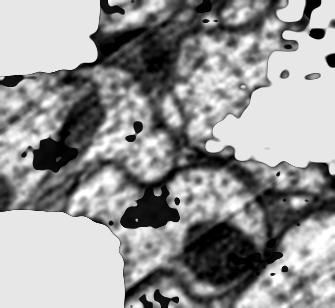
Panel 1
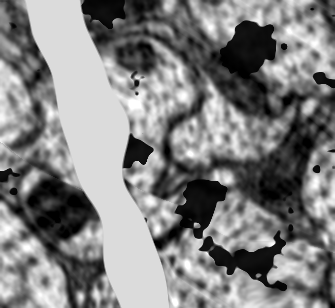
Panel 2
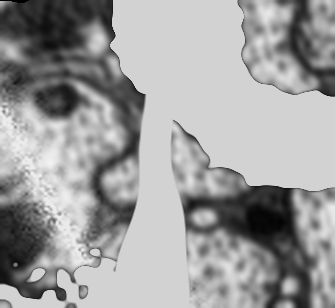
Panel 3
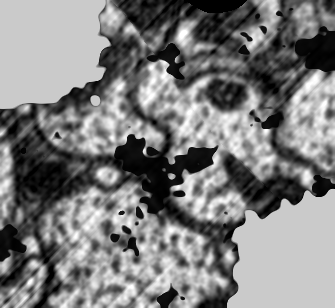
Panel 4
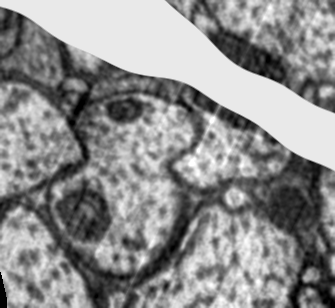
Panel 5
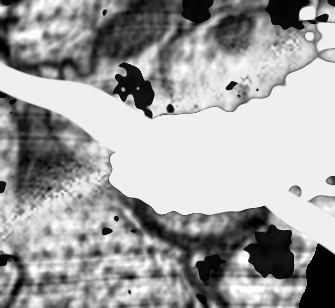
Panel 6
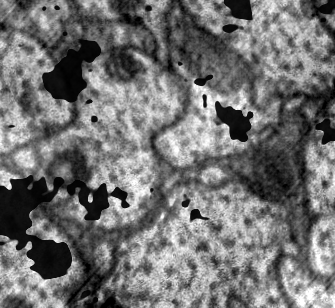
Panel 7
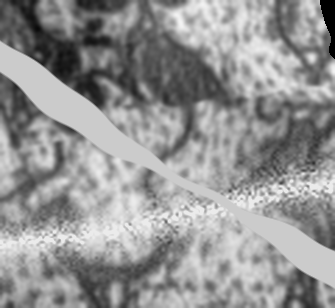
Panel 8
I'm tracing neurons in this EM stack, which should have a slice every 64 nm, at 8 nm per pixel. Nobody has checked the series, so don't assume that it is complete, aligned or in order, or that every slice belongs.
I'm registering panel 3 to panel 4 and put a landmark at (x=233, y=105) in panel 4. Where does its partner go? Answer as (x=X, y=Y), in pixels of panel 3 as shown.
(x=51, y=112)

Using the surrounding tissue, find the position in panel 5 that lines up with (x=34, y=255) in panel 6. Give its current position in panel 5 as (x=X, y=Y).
(x=281, y=280)

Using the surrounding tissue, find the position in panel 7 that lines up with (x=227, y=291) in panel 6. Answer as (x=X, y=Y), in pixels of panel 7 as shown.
(x=71, y=280)

